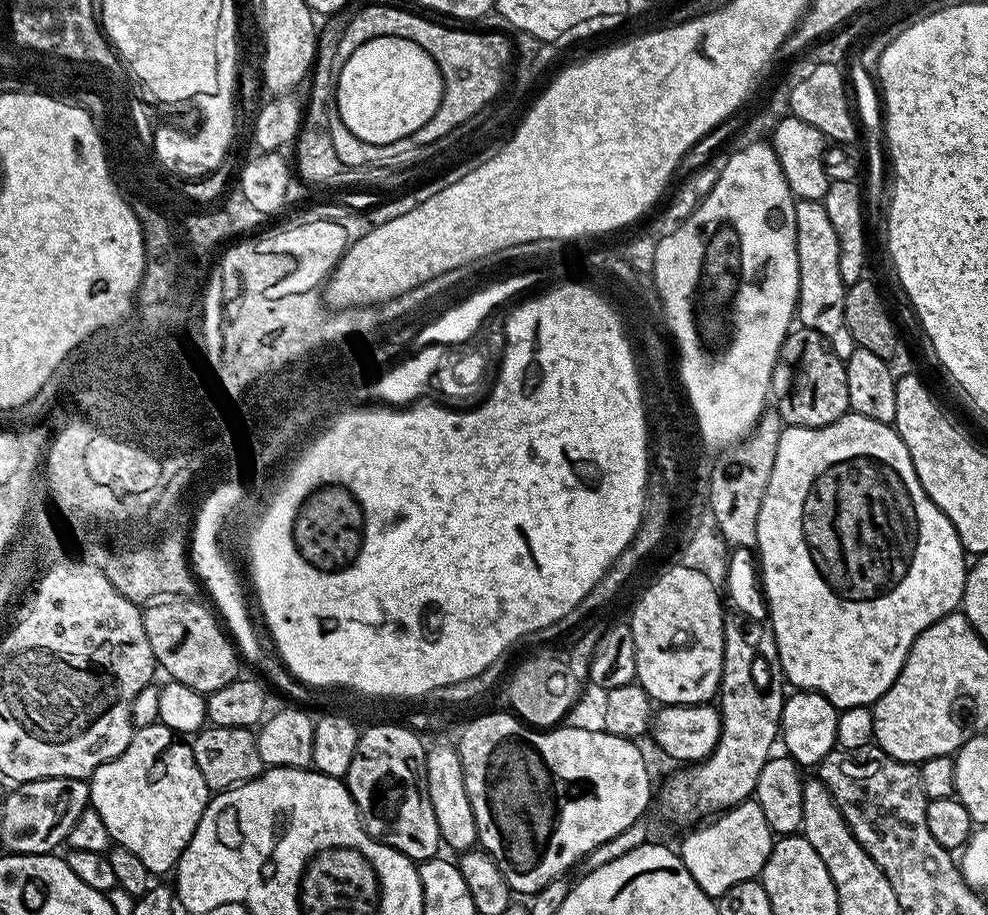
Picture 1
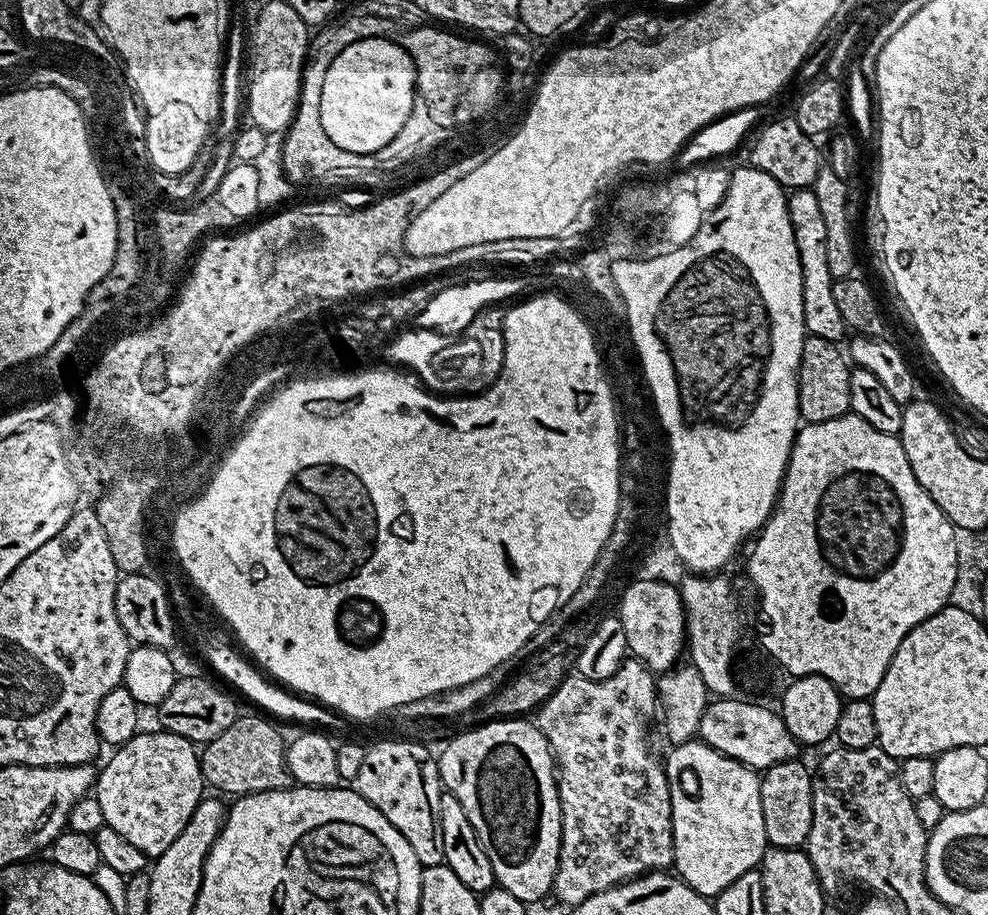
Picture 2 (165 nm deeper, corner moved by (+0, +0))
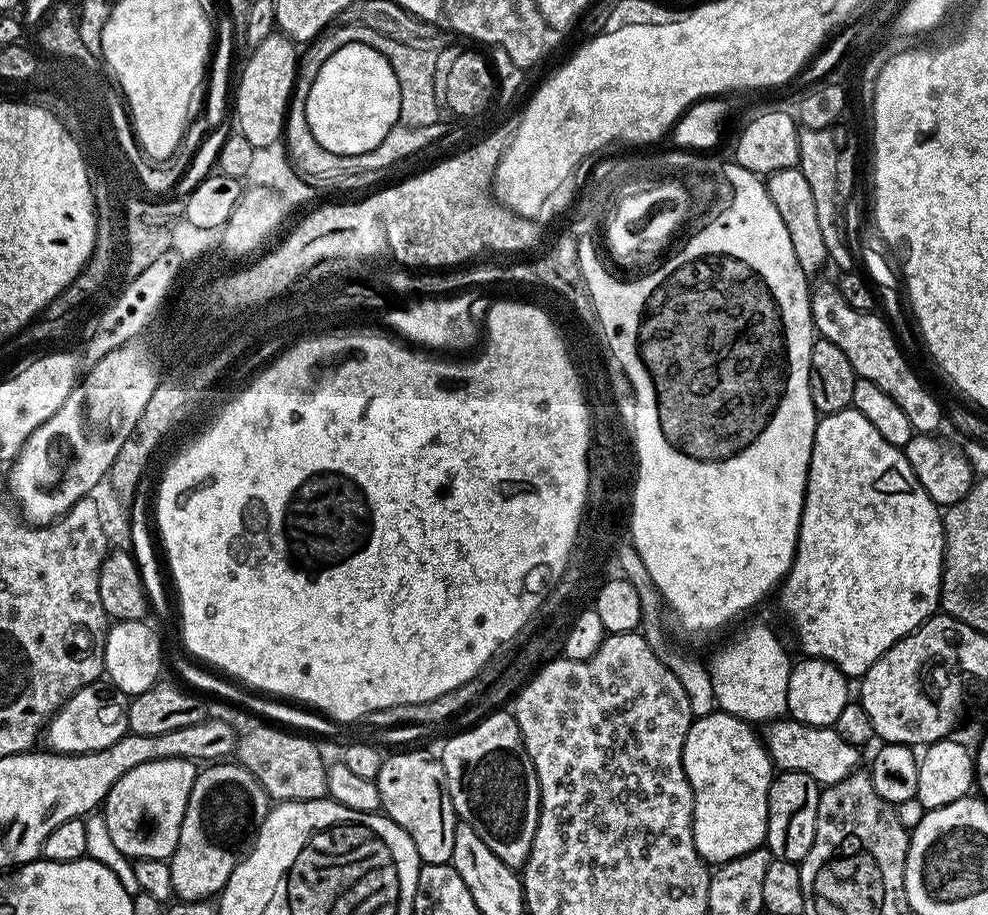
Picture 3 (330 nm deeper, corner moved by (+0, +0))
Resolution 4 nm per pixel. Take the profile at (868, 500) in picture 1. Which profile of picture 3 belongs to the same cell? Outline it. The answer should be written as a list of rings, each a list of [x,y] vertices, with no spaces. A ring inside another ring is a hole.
[[[844,408],[841,412],[830,412],[821,415],[816,421],[816,433],[814,434],[814,446],[808,463],[808,481],[804,491],[804,505],[802,506],[802,518],[798,526],[798,542],[796,553],[792,559],[792,569],[789,570],[786,579],[778,589],[780,596],[780,608],[788,612],[788,620],[800,639],[800,648],[803,655],[817,660],[829,660],[838,670],[842,670],[849,678],[863,678],[866,670],[890,646],[894,646],[901,638],[908,636],[919,624],[923,624],[929,616],[937,611],[940,602],[940,579],[944,569],[944,522],[941,509],[932,501],[930,494],[922,490],[910,462],[904,456],[903,451],[878,434],[874,426],[862,414],[858,414],[856,408]]]

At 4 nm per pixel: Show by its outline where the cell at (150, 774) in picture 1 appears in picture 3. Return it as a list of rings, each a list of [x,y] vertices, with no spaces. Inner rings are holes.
[[[166,758],[134,766],[110,790],[102,805],[102,815],[110,830],[114,846],[129,860],[146,858],[168,860],[178,846],[178,834],[182,830],[182,818],[186,814],[186,802],[196,781],[198,768],[191,760]]]

